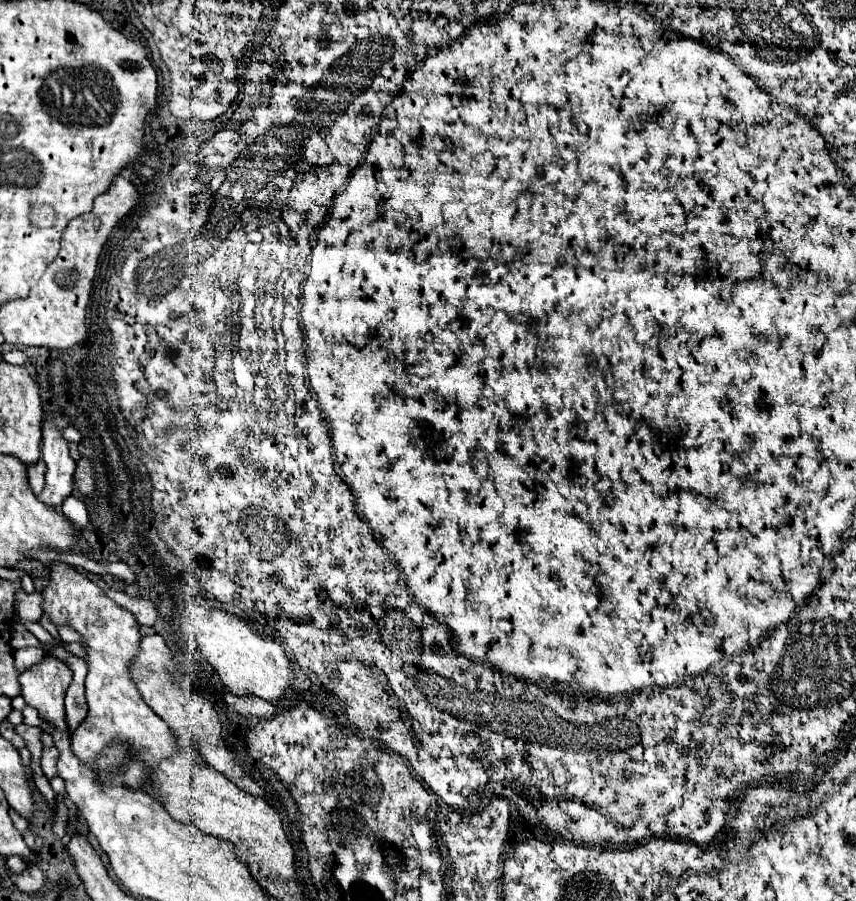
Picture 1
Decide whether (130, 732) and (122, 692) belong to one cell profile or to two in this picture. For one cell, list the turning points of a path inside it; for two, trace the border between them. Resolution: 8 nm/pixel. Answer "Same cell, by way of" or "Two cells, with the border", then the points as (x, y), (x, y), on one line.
Same cell, by way of (118, 713)

